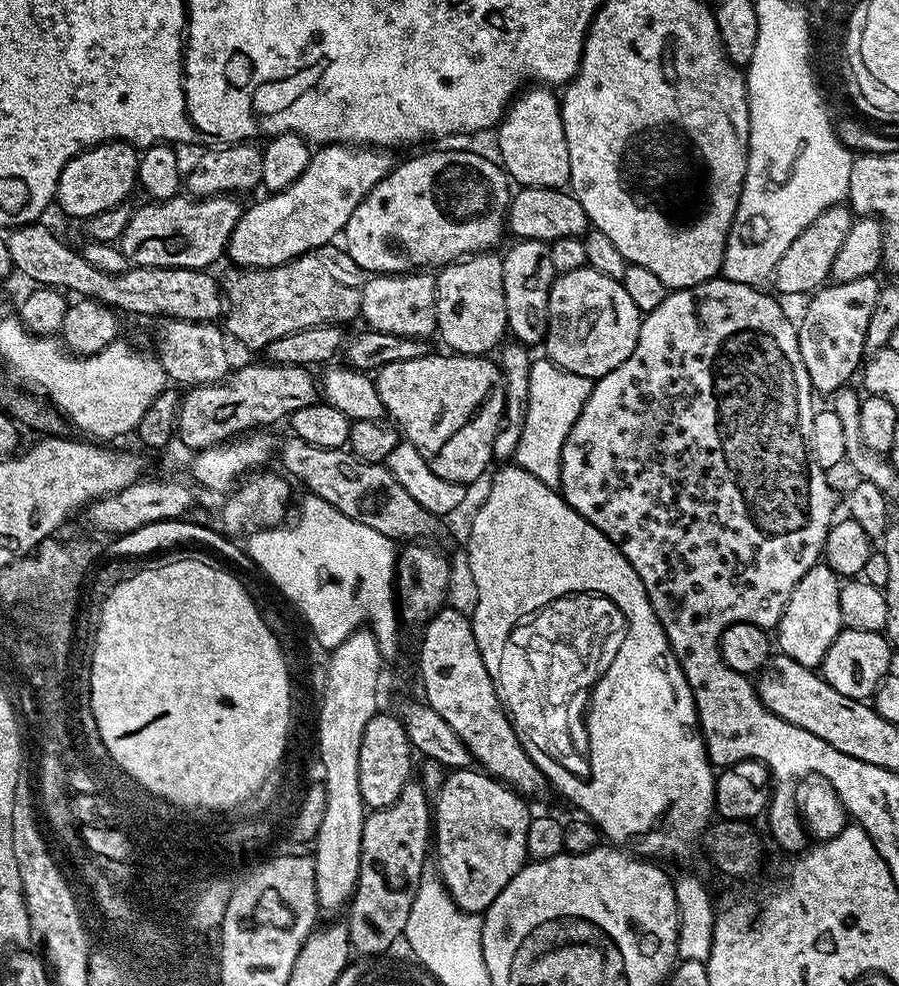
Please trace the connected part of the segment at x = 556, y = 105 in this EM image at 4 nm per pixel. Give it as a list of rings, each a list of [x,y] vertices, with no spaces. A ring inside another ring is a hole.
[[[548,86],[521,91],[495,129],[499,163],[520,188],[563,189],[570,181],[570,146],[566,146],[560,101],[552,92],[555,91]]]

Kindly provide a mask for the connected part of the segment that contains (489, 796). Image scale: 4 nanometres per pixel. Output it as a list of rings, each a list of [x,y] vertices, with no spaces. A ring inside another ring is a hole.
[[[461,768],[445,775],[444,785],[434,796],[434,861],[441,880],[448,887],[452,900],[462,912],[483,914],[502,894],[504,887],[515,878],[528,860],[526,830],[533,813],[528,812],[525,797],[499,780],[480,770]]]

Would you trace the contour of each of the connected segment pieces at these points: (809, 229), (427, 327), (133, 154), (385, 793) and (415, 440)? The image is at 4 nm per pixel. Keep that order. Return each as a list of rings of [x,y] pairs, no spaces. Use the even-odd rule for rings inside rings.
[[[843,203],[835,204],[834,207],[818,214],[818,218],[814,218],[814,222],[810,222],[810,226],[806,226],[806,230],[802,230],[802,234],[798,234],[794,242],[790,242],[786,254],[778,258],[778,266],[770,277],[771,283],[776,283],[775,291],[781,297],[807,297],[825,287],[832,274],[834,258],[838,258],[838,249],[841,248],[842,242],[846,242],[846,234],[850,234],[853,219],[853,213]]]
[[[428,270],[369,275],[362,290],[360,316],[374,332],[406,337],[431,337],[436,332],[436,276]]]
[[[108,140],[105,144],[95,144],[74,157],[62,170],[56,187],[56,200],[68,216],[87,218],[102,214],[114,206],[125,203],[132,191],[137,191],[138,162],[140,152],[125,140]]]
[[[380,710],[370,718],[370,722],[366,722],[366,730],[362,734],[362,750],[358,754],[358,790],[362,790],[362,798],[369,809],[390,806],[398,794],[402,794],[414,776],[412,756],[414,749],[399,715],[387,716],[384,710]]]
[[[429,354],[390,362],[375,373],[376,389],[391,423],[399,429],[407,443],[417,448],[430,470],[452,483],[472,486],[487,470],[488,464],[493,463],[494,434],[498,434],[500,421],[504,418],[504,376],[500,373],[499,363],[487,355],[444,355],[448,356]]]

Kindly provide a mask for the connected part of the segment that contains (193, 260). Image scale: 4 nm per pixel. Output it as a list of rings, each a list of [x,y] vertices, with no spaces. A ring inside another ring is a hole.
[[[181,194],[161,200],[148,202],[145,208],[136,208],[132,213],[130,222],[126,222],[126,230],[120,236],[118,246],[122,254],[126,254],[129,265],[138,268],[202,268],[211,269],[212,263],[219,256],[225,255],[230,234],[234,234],[234,226],[238,226],[238,220],[242,211],[235,195],[210,196],[207,198],[193,198],[188,194]]]

